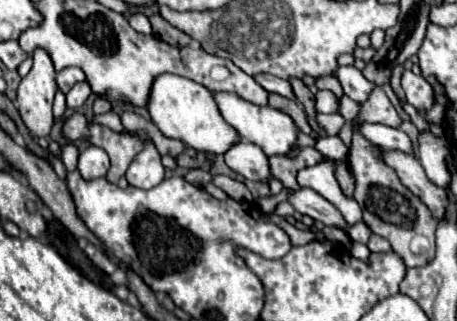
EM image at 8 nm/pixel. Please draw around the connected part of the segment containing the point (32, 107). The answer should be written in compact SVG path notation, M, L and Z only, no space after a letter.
M44 49L34 51L34 65L18 87L18 111L32 137L48 137L54 115L52 101L56 93L56 71Z

